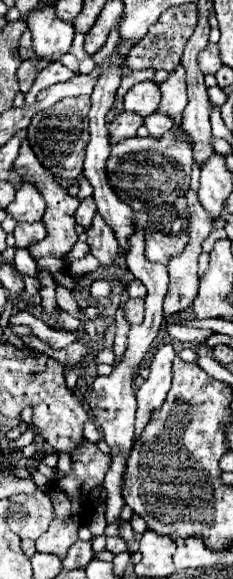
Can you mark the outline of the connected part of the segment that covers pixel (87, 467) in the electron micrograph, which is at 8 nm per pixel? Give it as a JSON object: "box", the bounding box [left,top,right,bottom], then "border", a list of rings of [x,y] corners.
{"box":[36,442,112,558],"border":[[[86,442],[86,446],[78,448],[74,454],[72,454],[72,462],[74,462],[74,468],[68,472],[68,474],[62,474],[60,480],[58,480],[58,490],[62,492],[62,496],[58,496],[54,500],[54,510],[56,510],[56,518],[52,520],[50,528],[46,534],[42,534],[38,540],[36,540],[36,550],[38,552],[50,552],[50,554],[56,554],[58,558],[66,558],[68,554],[68,548],[78,540],[78,526],[84,522],[86,518],[86,502],[88,498],[82,496],[86,492],[90,492],[94,486],[102,484],[110,464],[112,464],[112,456],[108,454],[102,454],[98,450],[96,444],[90,444]]]}

